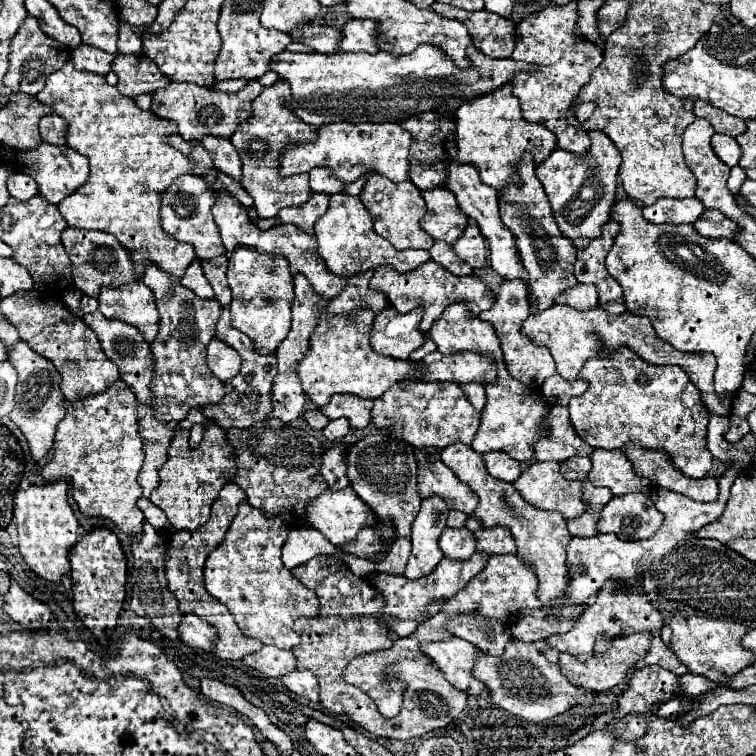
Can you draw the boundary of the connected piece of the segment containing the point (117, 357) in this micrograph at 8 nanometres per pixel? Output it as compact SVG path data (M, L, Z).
M102 312L84 314L82 320L98 336L104 354L118 366L120 380L124 380L136 392L136 398L138 398L140 404L148 404L152 400L152 396L150 396L150 380L152 380L152 368L154 368L150 342L146 342L144 336L138 334L138 330L134 326L130 326L130 324L126 324L122 320L116 320L116 318L106 318Z

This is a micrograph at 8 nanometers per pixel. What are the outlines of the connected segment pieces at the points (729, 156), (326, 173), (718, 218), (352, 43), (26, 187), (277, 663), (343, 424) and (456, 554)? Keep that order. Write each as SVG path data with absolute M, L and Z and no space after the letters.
M714 134L712 136L712 148L718 154L718 158L722 162L726 162L728 166L736 166L740 160L740 148L738 142L732 136L726 134Z
M314 168L310 172L310 190L312 192L324 192L324 194L338 194L342 192L346 182L338 180L330 168Z
M706 210L704 216L698 218L692 226L700 236L706 236L706 238L730 238L732 240L736 234L736 224L718 210Z
M348 20L342 28L342 52L378 52L378 22L374 20Z
M16 172L8 178L8 192L18 200L28 200L38 194L38 184L34 184L32 176Z
M262 646L258 652L244 656L244 662L264 676L284 676L286 672L296 670L294 652L290 648L280 650L274 646Z
M338 418L338 420L334 420L334 422L328 422L328 426L326 426L322 432L324 432L324 436L326 436L330 442L336 442L336 440L340 440L342 436L346 436L348 430L350 430L348 420Z
M466 526L444 528L438 544L444 550L444 556L452 560L466 560L474 552L474 532L468 530Z

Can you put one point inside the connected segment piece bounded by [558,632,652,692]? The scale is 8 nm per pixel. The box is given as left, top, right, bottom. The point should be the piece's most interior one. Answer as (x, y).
(600, 672)

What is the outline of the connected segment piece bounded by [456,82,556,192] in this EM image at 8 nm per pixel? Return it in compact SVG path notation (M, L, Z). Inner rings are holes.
M510 82L496 92L484 94L474 102L462 104L456 110L456 118L458 160L474 164L480 170L482 182L496 188L498 192L502 192L510 182L520 184L518 160L522 160L524 154L530 154L534 166L538 166L556 148L556 136L548 128L522 118L522 108L512 92Z

